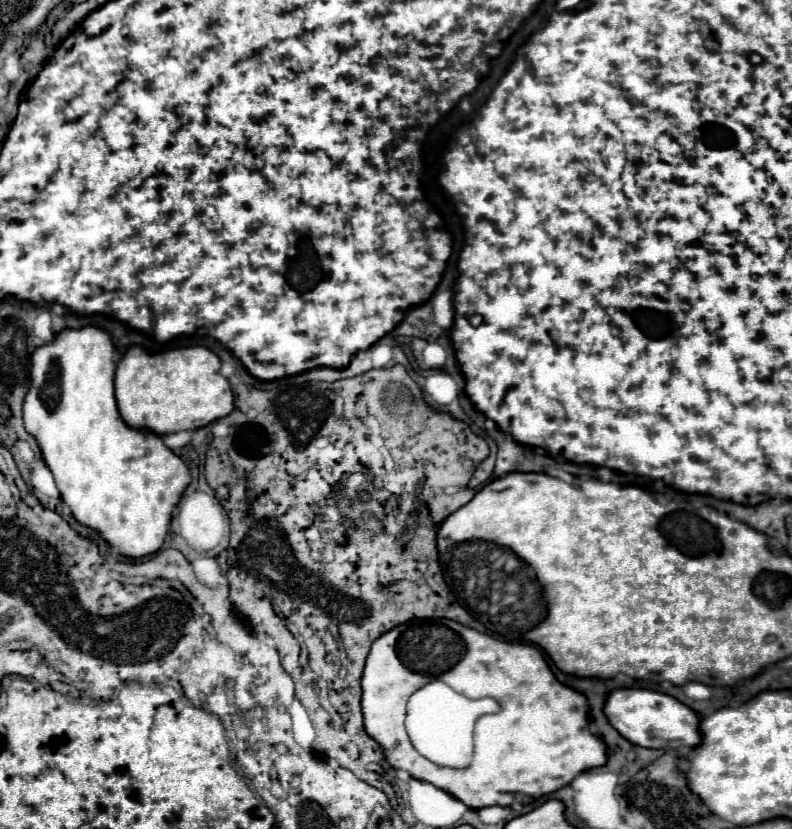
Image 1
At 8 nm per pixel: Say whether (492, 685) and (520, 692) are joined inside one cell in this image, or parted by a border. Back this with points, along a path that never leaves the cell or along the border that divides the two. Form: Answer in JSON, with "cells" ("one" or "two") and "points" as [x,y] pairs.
{"cells":"one","points":[[506,687]]}

